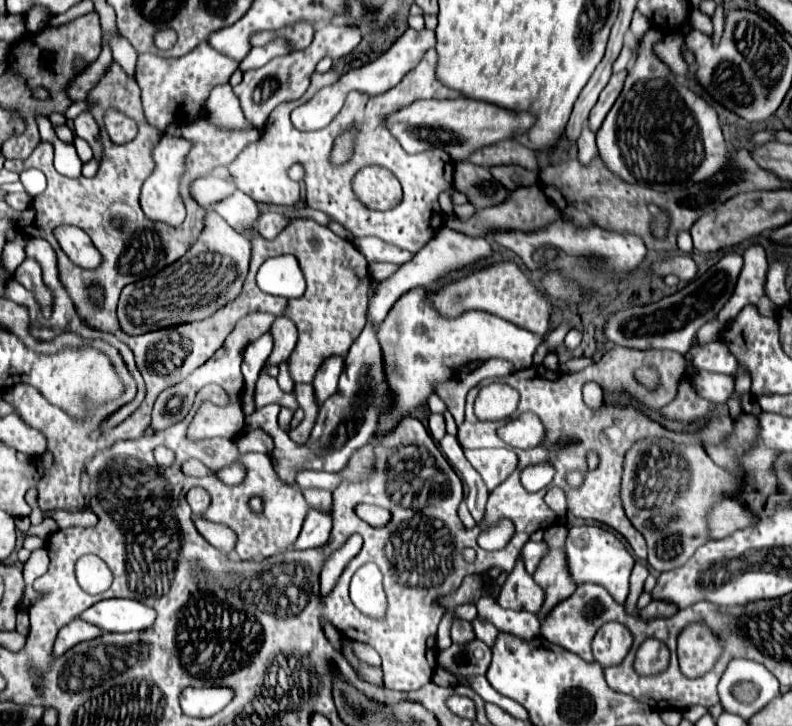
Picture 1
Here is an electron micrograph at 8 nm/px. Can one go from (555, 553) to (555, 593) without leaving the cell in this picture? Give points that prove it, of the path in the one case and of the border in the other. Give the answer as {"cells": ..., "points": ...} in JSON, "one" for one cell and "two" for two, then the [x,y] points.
{"cells":"one","points":[[561,584]]}

